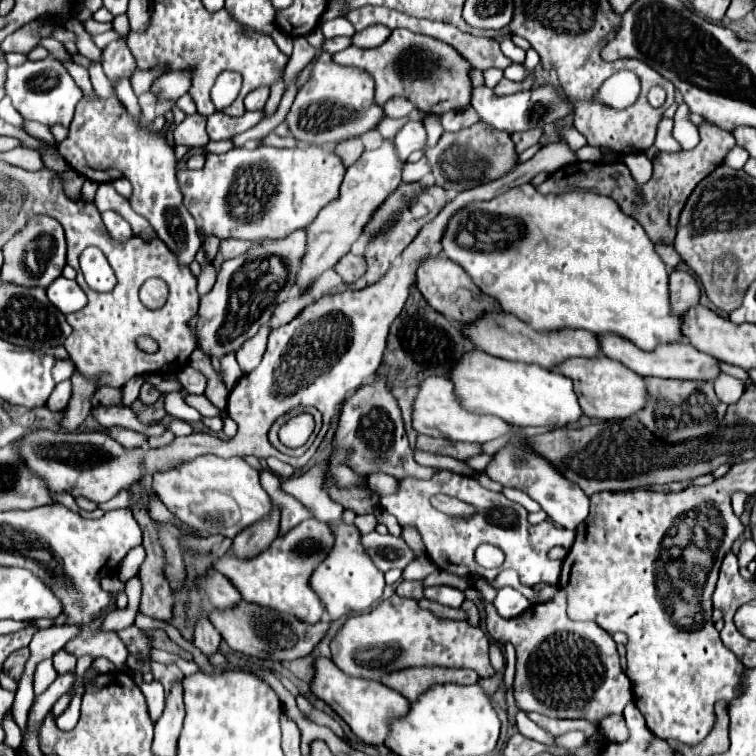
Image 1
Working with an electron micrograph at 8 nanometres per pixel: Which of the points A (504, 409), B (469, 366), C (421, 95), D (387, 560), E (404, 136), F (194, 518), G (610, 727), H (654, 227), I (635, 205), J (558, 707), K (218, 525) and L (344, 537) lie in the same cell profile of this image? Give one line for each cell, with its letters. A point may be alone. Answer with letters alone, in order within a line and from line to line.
A B
C
D
E
F K
G
H I
J
L

